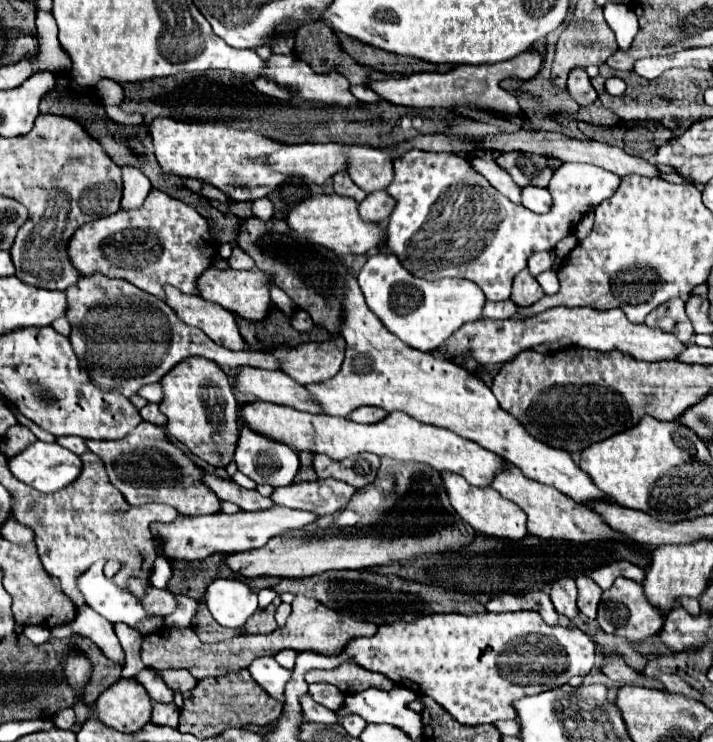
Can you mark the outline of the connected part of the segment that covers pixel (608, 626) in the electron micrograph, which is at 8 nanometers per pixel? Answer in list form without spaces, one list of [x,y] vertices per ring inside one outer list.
[[[619,577],[615,583],[603,591],[599,611],[597,611],[597,621],[605,633],[613,633],[619,637],[625,637],[629,641],[643,641],[651,635],[655,635],[663,627],[663,617],[661,613],[645,599],[643,587],[631,579]]]

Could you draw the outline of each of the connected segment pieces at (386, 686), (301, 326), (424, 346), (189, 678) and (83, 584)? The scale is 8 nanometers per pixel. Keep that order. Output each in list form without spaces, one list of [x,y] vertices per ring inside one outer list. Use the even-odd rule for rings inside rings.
[[[351,661],[341,663],[339,667],[335,667],[335,671],[309,671],[305,675],[305,681],[307,683],[333,683],[345,695],[359,693],[369,687],[383,689],[383,691],[389,691],[391,687],[395,687],[395,683],[391,683],[391,679],[387,679],[385,675],[367,671]]]
[[[298,309],[297,313],[293,315],[293,319],[291,319],[291,325],[293,325],[297,331],[309,331],[314,323],[310,315],[307,315],[302,309]]]
[[[391,251],[371,255],[357,275],[357,281],[365,293],[369,309],[381,319],[387,331],[419,351],[437,349],[461,325],[479,319],[487,301],[483,291],[467,279],[425,281],[413,277]]]
[[[149,669],[149,671],[159,675],[173,693],[191,691],[191,689],[195,689],[195,683],[197,683],[197,679],[191,673],[183,671],[183,669],[179,669],[179,671],[155,671],[155,669]]]
[[[99,560],[93,563],[83,575],[77,577],[77,589],[83,593],[85,603],[87,603],[93,611],[97,611],[99,615],[103,615],[107,621],[111,621],[111,623],[119,623],[119,621],[121,621],[121,623],[127,623],[129,627],[137,629],[141,635],[151,635],[151,631],[161,629],[161,625],[163,625],[163,619],[161,619],[161,617],[149,615],[149,613],[141,607],[141,603],[139,603],[135,597],[123,593],[119,587],[115,587],[115,585],[103,575],[105,562],[105,560]]]

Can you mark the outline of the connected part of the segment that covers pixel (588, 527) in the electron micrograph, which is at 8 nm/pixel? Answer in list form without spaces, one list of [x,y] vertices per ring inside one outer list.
[[[503,461],[503,467],[499,469],[499,475],[495,475],[495,479],[491,481],[491,487],[495,487],[505,499],[513,501],[515,505],[519,505],[521,511],[525,511],[527,531],[541,539],[567,539],[577,543],[599,541],[599,539],[623,539],[623,535],[613,531],[593,509],[575,503],[571,497],[563,495],[561,491],[549,485],[541,485],[521,475],[521,471],[511,463]]]

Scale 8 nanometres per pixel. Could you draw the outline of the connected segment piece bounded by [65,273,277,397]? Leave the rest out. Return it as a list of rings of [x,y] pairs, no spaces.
[[[95,273],[91,277],[81,277],[65,293],[69,303],[67,319],[71,323],[69,341],[73,345],[73,331],[81,335],[81,349],[77,345],[73,345],[73,349],[83,357],[93,383],[103,391],[119,391],[131,397],[139,387],[159,381],[171,367],[191,355],[207,357],[221,367],[253,365],[277,369],[277,361],[272,355],[249,349],[227,351],[225,347],[211,343],[203,331],[179,321],[163,299],[153,297],[123,279],[109,279]]]

